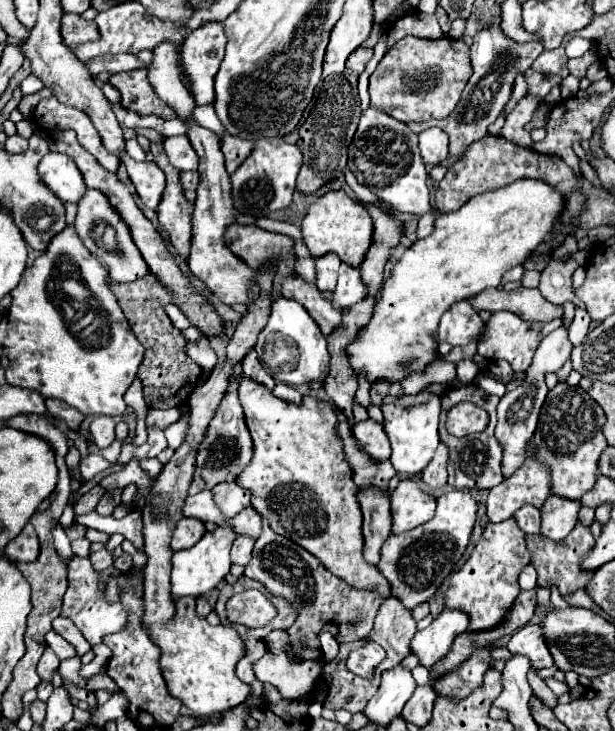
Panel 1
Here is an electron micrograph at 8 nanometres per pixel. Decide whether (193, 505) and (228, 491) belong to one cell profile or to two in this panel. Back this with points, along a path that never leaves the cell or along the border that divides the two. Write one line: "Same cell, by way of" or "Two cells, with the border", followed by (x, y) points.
Two cells, with the border (211, 490), (211, 495), (213, 495), (215, 507), (219, 508), (219, 513), (223, 515), (223, 519), (228, 519), (229, 521), (231, 521)

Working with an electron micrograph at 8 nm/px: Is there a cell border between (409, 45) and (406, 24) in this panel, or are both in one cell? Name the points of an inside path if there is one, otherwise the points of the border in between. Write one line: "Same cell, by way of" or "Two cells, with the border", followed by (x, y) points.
Two cells, with the border (371, 105), (368, 92), (369, 77), (374, 73), (386, 52), (398, 40), (409, 35), (437, 40), (438, 38), (443, 38), (443, 35)

